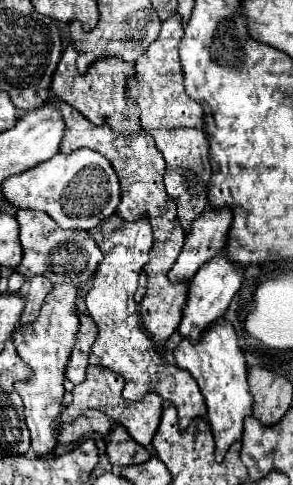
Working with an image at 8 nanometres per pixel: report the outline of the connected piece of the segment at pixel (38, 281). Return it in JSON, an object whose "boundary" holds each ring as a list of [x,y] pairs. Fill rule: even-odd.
{"boundary":[[[33,276],[33,278],[25,280],[25,284],[21,288],[21,296],[25,300],[25,308],[23,308],[19,326],[27,326],[27,324],[31,324],[37,318],[39,308],[43,304],[47,292],[51,292],[51,288],[53,288],[53,284],[45,276]]]}

